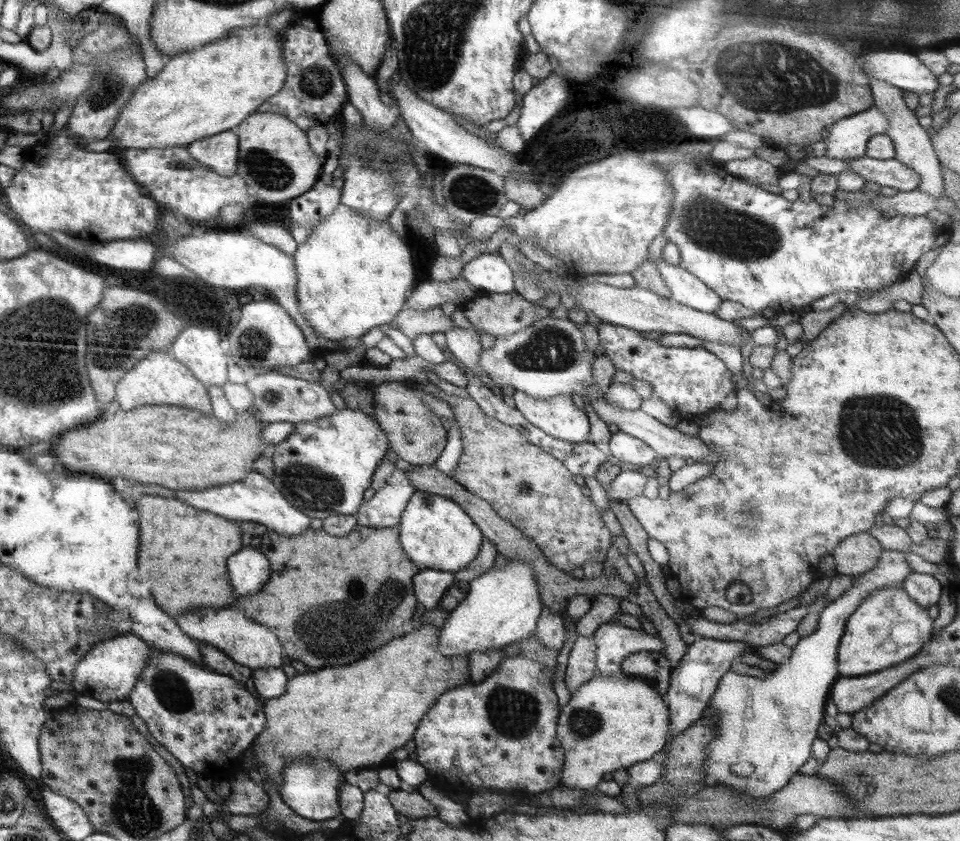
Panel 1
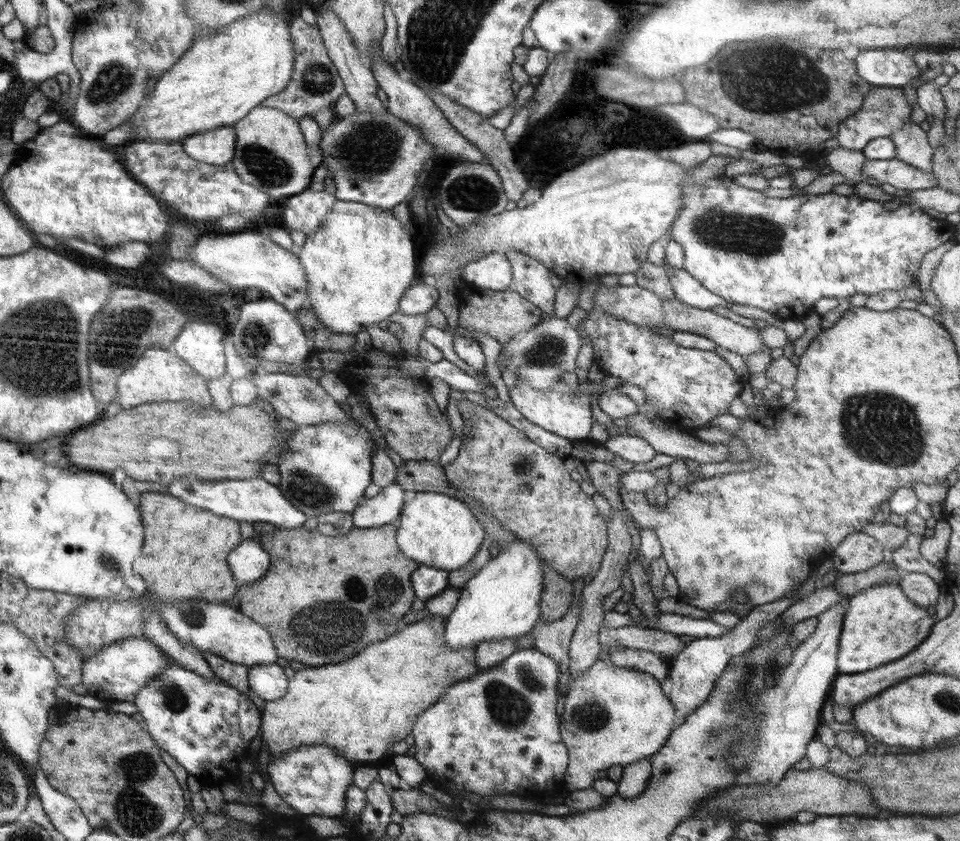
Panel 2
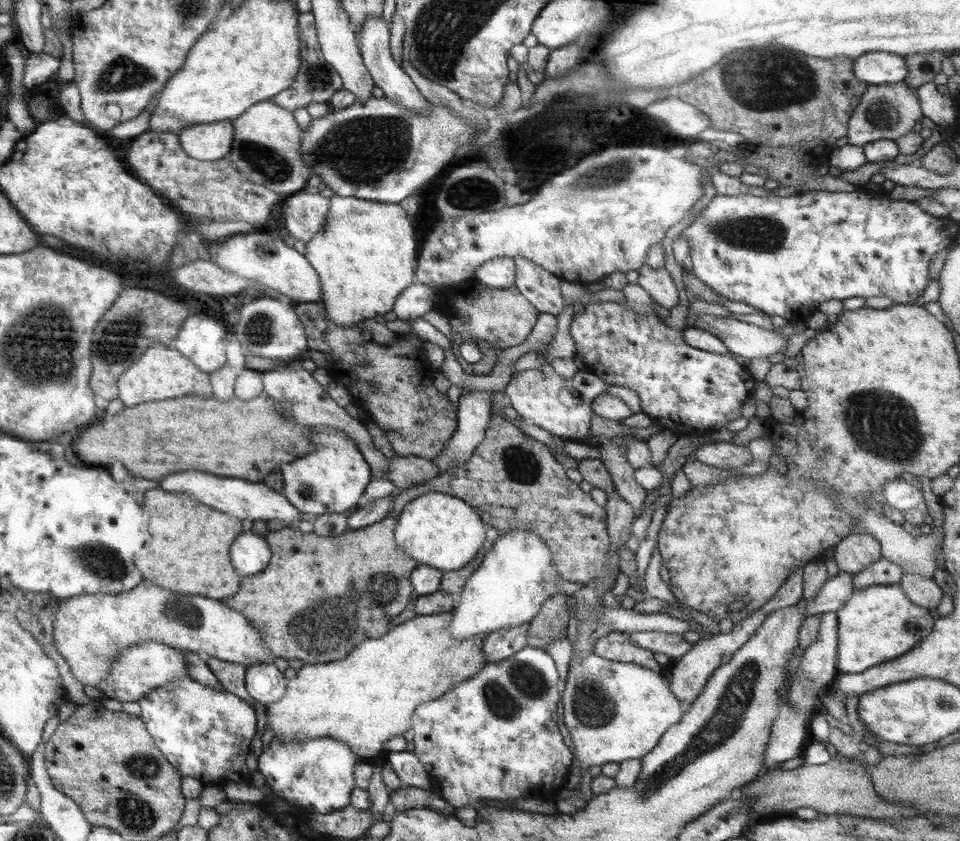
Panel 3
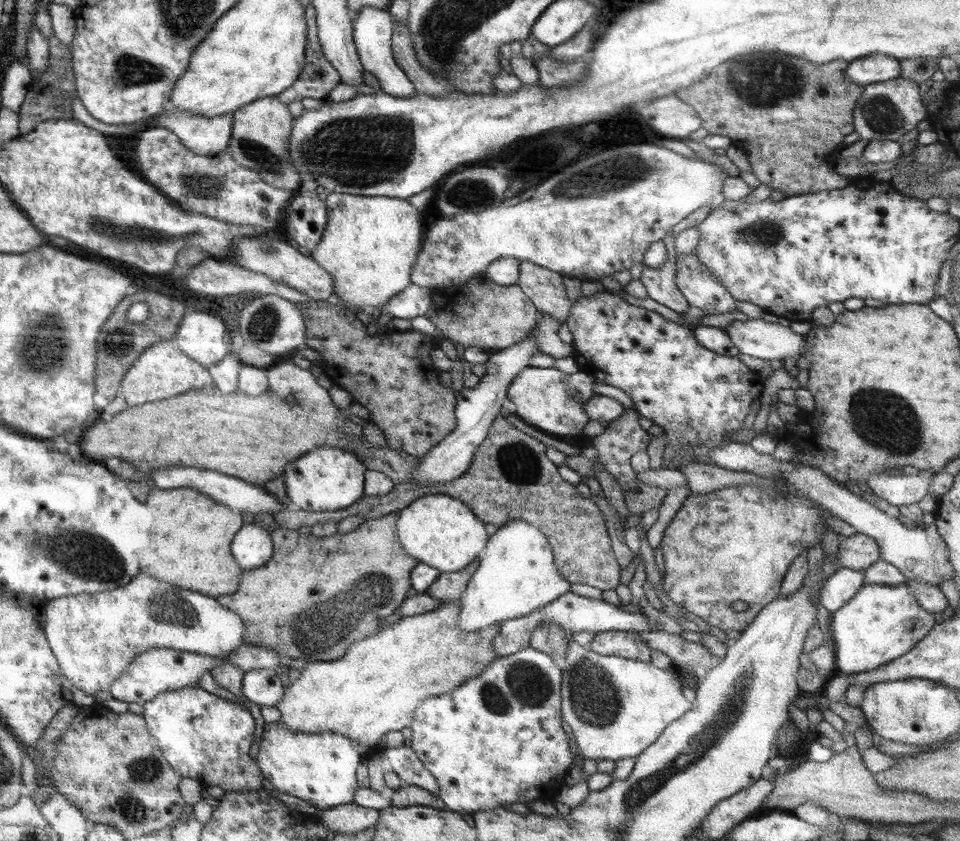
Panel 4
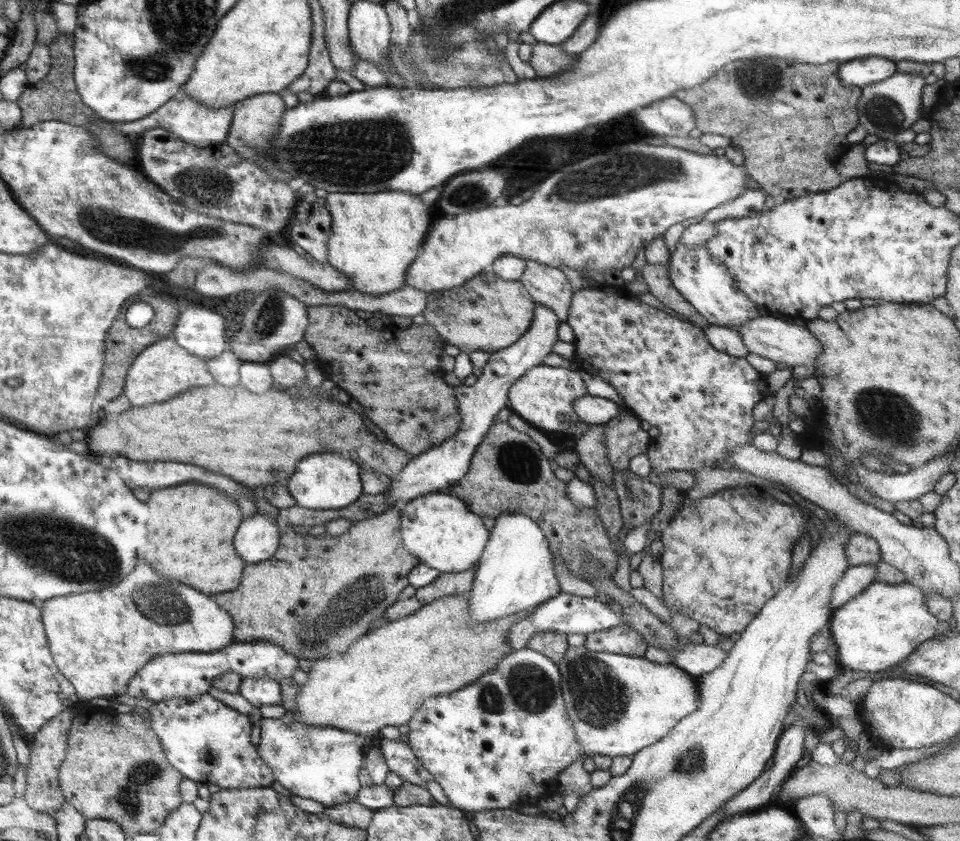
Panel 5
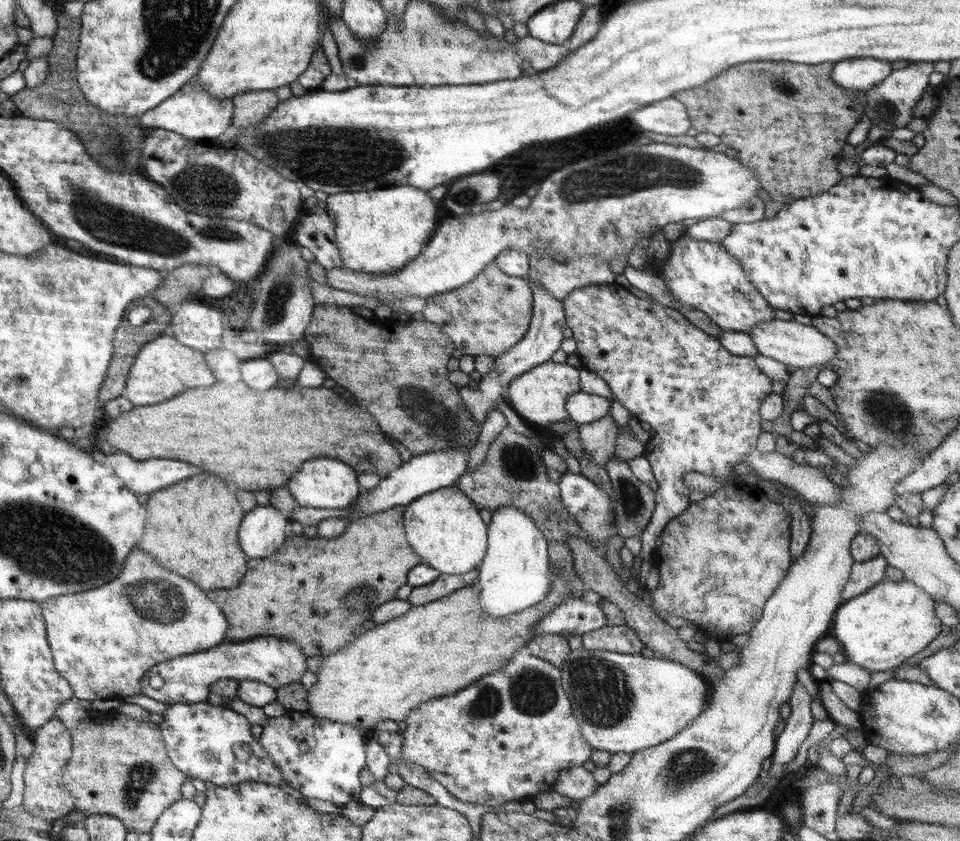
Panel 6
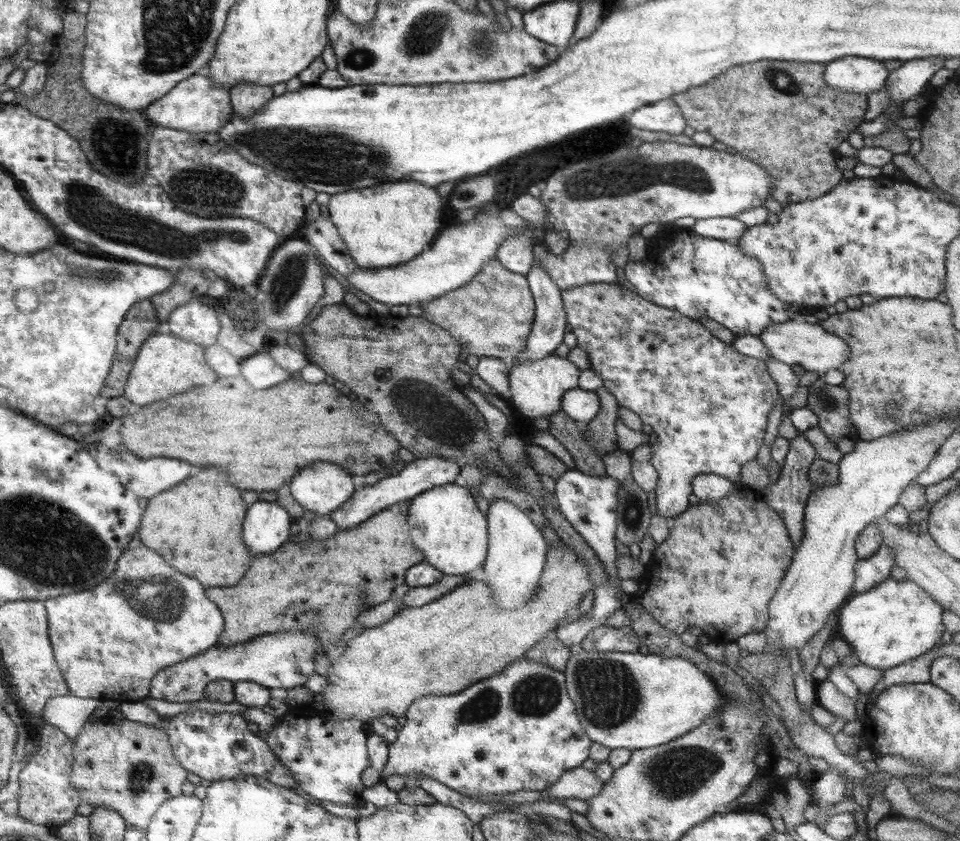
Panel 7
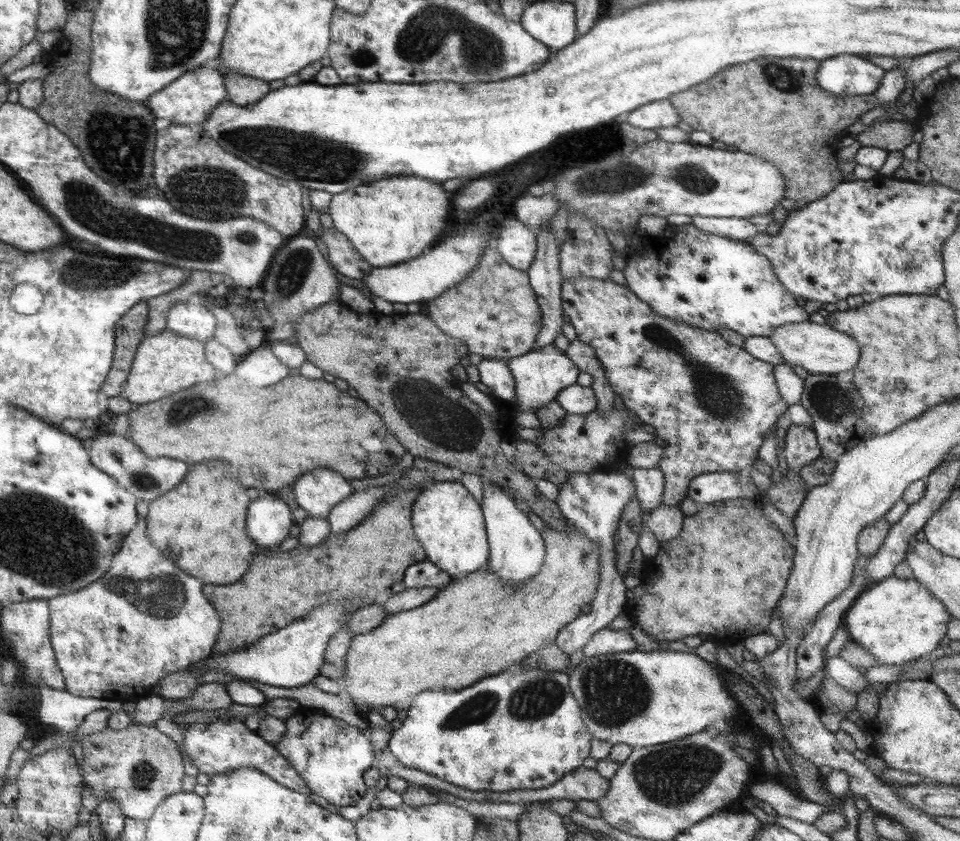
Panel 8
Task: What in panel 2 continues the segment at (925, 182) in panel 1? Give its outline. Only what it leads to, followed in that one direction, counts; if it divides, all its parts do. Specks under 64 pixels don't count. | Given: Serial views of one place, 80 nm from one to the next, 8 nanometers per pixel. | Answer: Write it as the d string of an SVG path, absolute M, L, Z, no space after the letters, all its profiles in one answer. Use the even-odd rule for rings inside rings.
M911 118L889 136L895 144L895 158L911 164L920 170L932 173L933 148L927 141L926 131L914 123Z

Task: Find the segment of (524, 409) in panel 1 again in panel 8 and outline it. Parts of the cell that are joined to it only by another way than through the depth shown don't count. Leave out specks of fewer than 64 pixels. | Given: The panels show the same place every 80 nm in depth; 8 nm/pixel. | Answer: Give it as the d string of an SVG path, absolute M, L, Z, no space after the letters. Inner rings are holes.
M553 344L510 358L507 365L514 378L514 388L516 389L517 402L520 404L519 408L530 409L531 411L554 401L561 390L577 383L581 372L572 362L572 359L568 358L565 352L562 352Z

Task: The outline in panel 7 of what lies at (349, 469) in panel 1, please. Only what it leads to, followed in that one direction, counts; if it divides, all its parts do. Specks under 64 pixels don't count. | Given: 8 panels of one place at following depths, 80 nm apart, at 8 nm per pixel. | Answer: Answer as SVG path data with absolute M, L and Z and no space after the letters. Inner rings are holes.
M330 462L308 466L288 486L290 488L286 488L286 491L298 504L304 510L315 512L318 517L328 517L356 492L353 475L338 464Z

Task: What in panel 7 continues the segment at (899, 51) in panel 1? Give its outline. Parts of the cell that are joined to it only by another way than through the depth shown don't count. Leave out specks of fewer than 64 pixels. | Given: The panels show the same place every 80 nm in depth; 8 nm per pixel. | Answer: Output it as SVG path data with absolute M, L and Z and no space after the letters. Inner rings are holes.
M844 57L826 63L824 80L830 88L846 93L865 94L882 89L890 71L881 61L862 57Z

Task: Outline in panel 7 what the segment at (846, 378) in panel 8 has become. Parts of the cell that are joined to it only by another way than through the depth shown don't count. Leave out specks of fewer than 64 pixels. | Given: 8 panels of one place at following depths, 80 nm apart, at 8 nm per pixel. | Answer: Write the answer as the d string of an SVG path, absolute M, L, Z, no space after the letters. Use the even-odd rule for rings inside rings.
M814 380L808 386L806 406L818 417L818 426L831 443L846 437L853 441L858 440L858 434L850 433L850 409L847 407L849 392L845 386L830 386L822 380Z

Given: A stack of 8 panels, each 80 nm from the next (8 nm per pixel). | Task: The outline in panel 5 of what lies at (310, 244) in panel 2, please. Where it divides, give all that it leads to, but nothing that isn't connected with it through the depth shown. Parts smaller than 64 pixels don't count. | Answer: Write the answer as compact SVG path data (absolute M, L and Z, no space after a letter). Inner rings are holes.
M408 191L328 193L323 202L331 214L332 223L332 230L327 244L327 262L334 266L335 269L347 274L353 286L350 291L380 296L406 286L408 267L420 252L432 220L437 215L428 214L431 207L424 204L420 199L420 195L415 195Z

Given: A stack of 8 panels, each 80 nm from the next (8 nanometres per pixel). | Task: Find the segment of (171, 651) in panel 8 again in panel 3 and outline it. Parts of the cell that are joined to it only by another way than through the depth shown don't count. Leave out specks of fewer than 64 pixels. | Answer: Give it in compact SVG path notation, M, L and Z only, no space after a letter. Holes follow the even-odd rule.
M148 580L138 585L132 592L117 595L84 595L66 599L65 604L62 604L61 608L57 610L54 625L57 650L60 650L66 662L69 663L74 678L77 678L84 687L96 687L103 678L109 676L111 664L121 650L150 641L241 664L247 668L253 664L272 663L275 657L273 651L265 646L260 631L241 611L226 606L218 599L204 598L196 594L178 594L178 592L154 586L154 582L148 582Z

